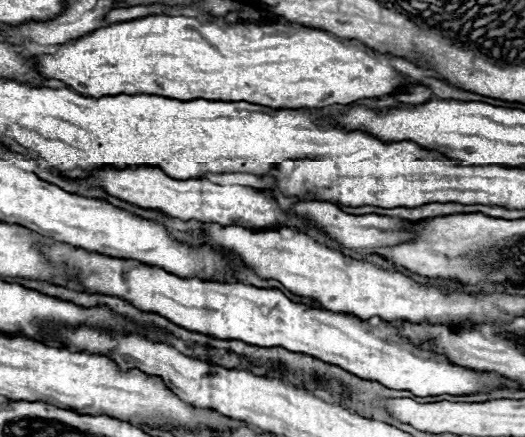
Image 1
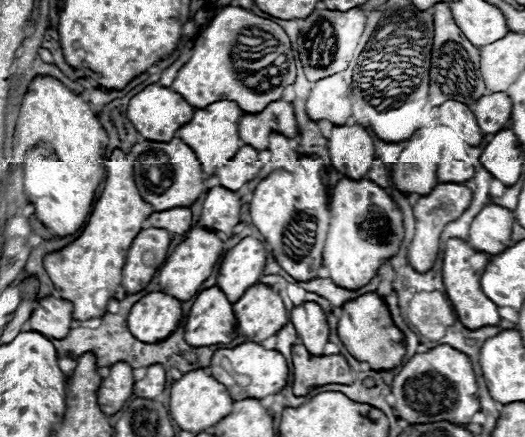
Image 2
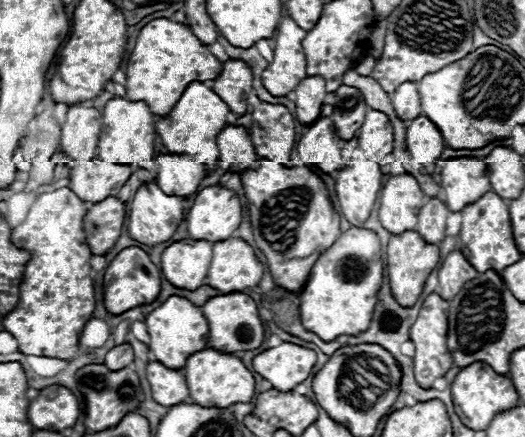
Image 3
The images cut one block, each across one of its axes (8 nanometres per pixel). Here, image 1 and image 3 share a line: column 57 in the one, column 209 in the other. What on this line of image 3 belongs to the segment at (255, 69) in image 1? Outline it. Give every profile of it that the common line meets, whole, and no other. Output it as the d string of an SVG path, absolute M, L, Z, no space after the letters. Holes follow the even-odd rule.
M156 18L148 22L136 38L128 60L124 98L130 102L146 102L154 114L165 116L178 102L178 94L182 94L186 82L194 82L194 78L198 78L198 82L214 80L220 72L220 60L210 54L208 46L204 46L188 26L170 22L168 18Z

